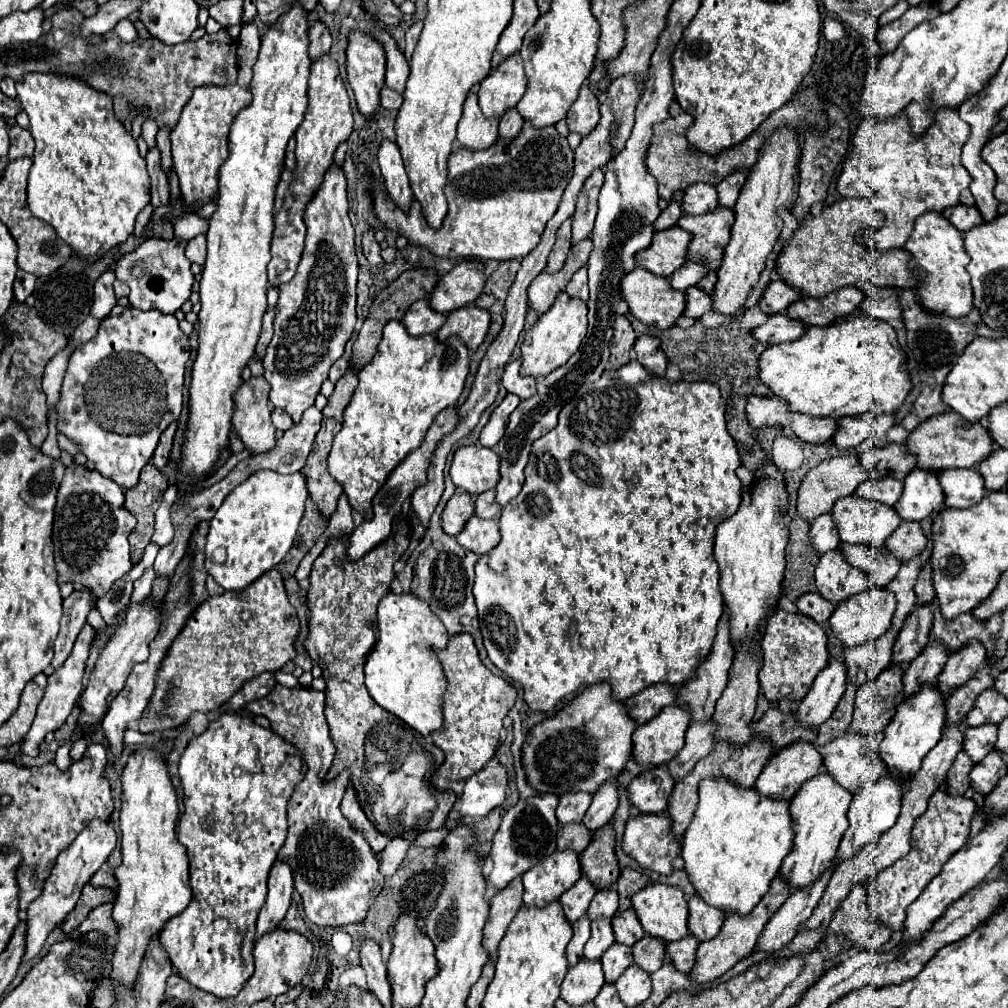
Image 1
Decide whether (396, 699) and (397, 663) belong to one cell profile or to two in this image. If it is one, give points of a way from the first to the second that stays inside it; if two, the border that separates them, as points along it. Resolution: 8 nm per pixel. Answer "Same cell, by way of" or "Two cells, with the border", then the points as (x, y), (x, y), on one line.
Same cell, by way of (397, 680)

